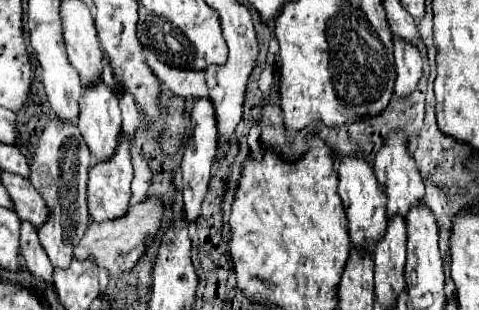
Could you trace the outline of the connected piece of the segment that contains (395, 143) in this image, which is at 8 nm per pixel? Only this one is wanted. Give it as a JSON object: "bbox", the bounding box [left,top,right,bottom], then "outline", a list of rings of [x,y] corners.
{"bbox":[373,135,425,215],"outline":[[[389,135],[389,139],[385,139],[385,147],[381,147],[381,151],[377,153],[377,159],[373,163],[373,169],[377,173],[379,183],[385,187],[387,191],[387,215],[407,215],[407,211],[417,205],[423,195],[425,195],[425,187],[423,187],[423,179],[421,173],[417,171],[417,163],[411,155],[409,143],[405,143],[405,139],[401,139],[401,135]]]}

